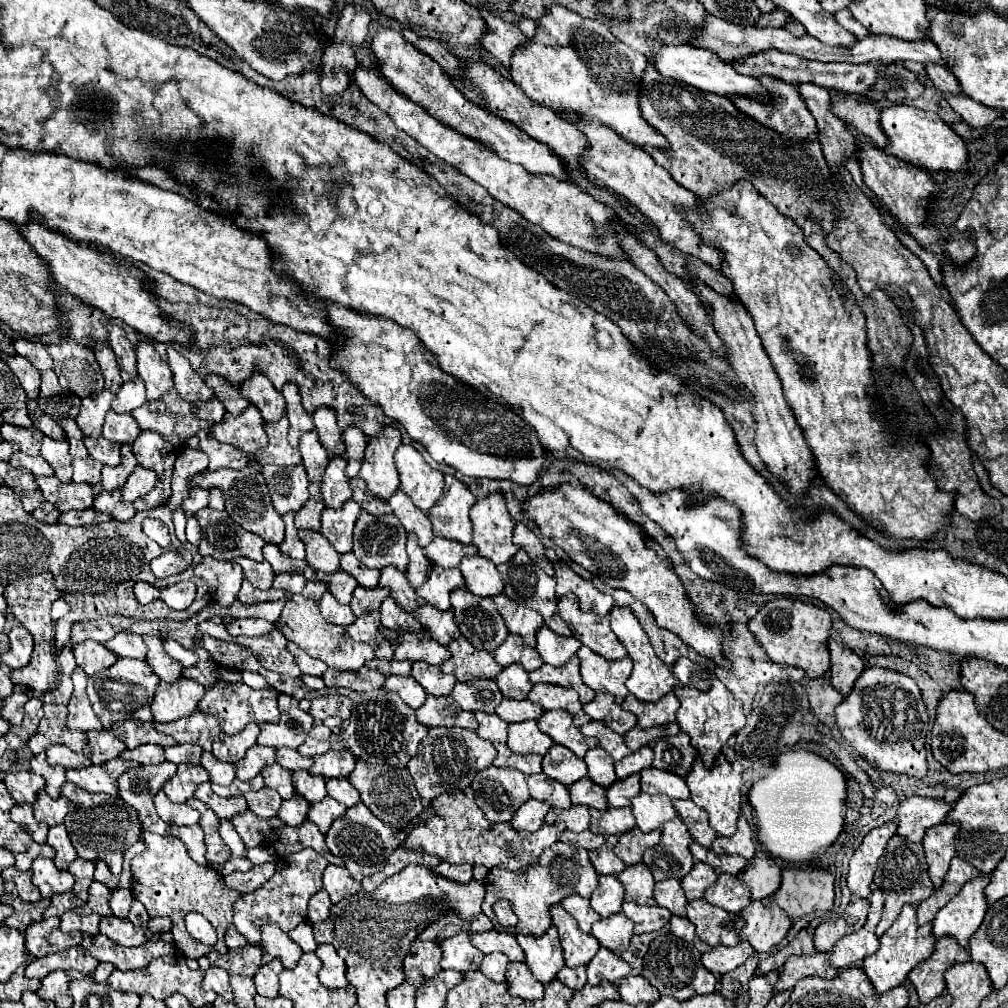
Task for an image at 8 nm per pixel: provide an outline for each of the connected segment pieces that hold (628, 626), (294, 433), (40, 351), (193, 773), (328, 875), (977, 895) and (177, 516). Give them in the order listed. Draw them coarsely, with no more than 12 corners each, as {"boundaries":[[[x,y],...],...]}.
{"boundaries":[[[629,607],[609,613],[633,659],[627,689],[659,701],[677,685]],[[297,385],[283,387],[285,415],[289,417],[289,445],[313,431],[313,419],[301,409]],[[19,337],[13,347],[39,371],[53,367],[45,345]],[[179,765],[163,791],[185,803],[199,783],[209,781],[201,765]],[[327,865],[323,889],[331,903],[361,891],[345,867]],[[975,877],[933,919],[937,939],[967,949],[987,911]],[[173,511],[175,535],[181,543],[187,543],[185,537],[185,511]]]}

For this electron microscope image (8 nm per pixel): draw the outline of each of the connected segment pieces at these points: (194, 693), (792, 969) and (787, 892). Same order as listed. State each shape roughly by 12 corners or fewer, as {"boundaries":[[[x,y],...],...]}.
{"boundaries":[[[181,677],[159,681],[155,721],[189,717],[205,687]],[[829,953],[789,957],[779,969],[775,993],[789,991],[803,977],[833,979]],[[783,869],[773,895],[791,919],[833,907],[825,869]]]}

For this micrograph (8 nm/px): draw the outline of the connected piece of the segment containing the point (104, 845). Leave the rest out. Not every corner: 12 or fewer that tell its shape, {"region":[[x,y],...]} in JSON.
{"region":[[73,783],[65,817],[81,859],[105,861],[121,875],[139,839],[137,811],[119,797]]}

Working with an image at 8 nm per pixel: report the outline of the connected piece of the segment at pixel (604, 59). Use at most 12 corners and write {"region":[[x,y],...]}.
{"region":[[561,5],[511,79],[557,113],[667,151],[641,115],[647,59]]}

